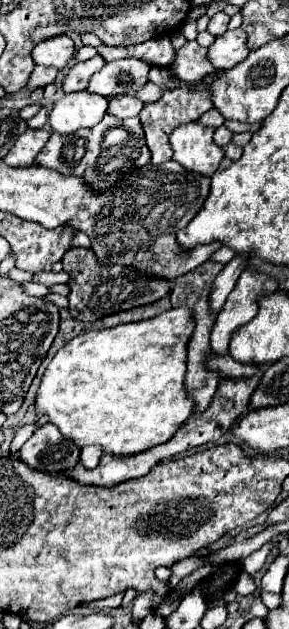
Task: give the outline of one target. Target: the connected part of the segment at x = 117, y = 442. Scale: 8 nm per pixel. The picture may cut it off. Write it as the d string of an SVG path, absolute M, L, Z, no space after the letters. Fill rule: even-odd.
M186 307L170 309L152 317L148 321L122 323L110 329L86 331L84 335L74 337L66 343L48 363L46 373L40 381L40 387L34 397L36 415L48 417L52 425L58 427L60 435L78 443L78 447L98 445L102 453L110 455L138 455L154 445L166 443L182 427L182 423L192 415L192 401L184 391L186 375L186 341L194 323L190 321L190 311Z

